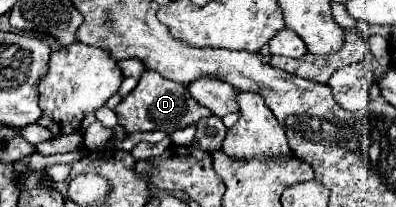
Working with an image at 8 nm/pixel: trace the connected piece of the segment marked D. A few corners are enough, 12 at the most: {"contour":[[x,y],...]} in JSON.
{"contour":[[148,70],[116,106],[128,132],[212,116],[184,84]]}

